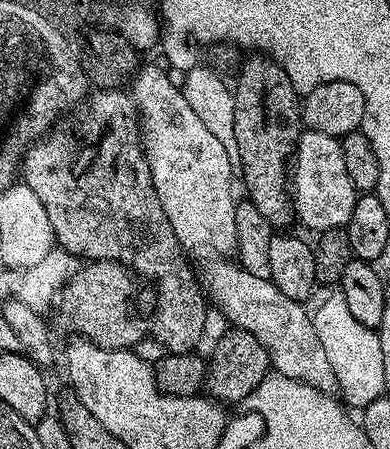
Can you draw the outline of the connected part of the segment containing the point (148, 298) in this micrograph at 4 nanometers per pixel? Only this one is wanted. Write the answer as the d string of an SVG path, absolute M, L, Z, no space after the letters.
M91 261L73 274L63 288L57 301L59 309L59 325L69 332L75 333L76 338L92 341L102 349L130 349L136 348L135 344L143 336L150 334L155 319L155 290L150 284L144 283L130 268L116 261Z

